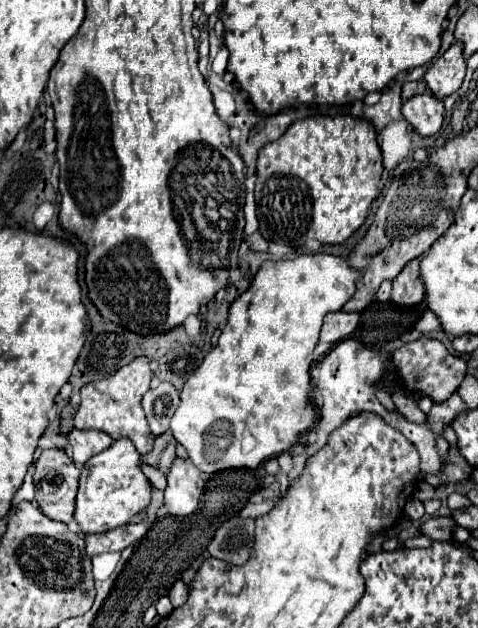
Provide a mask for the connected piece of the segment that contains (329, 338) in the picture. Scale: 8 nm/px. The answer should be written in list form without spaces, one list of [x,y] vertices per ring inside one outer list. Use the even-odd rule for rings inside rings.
[[[345,311],[327,313],[319,341],[335,345],[335,343],[347,339],[353,333],[353,329],[357,327],[357,323],[359,323],[359,313],[345,313]]]

